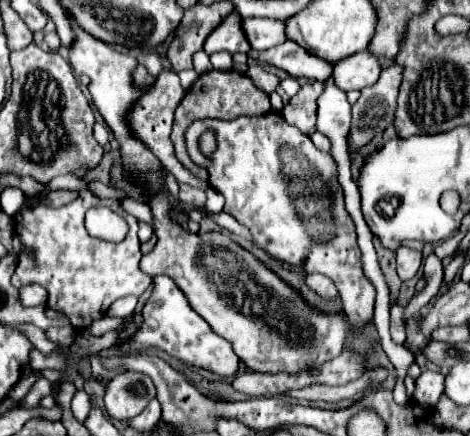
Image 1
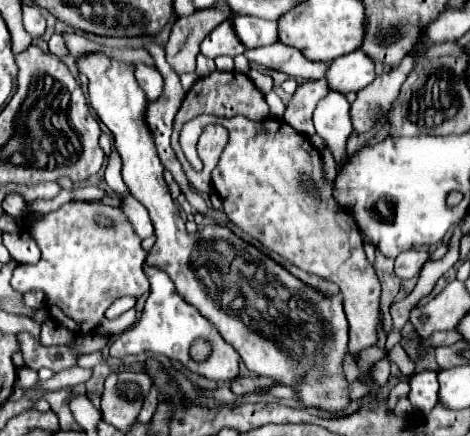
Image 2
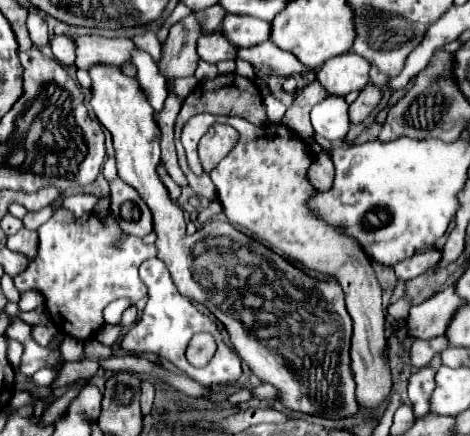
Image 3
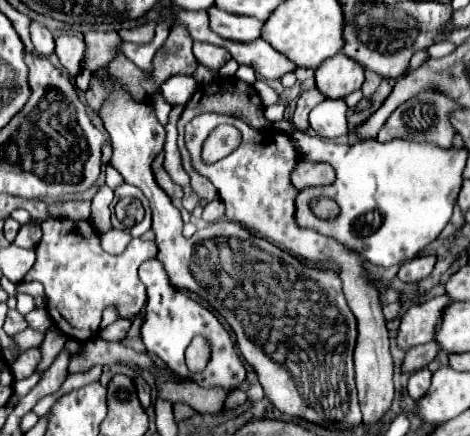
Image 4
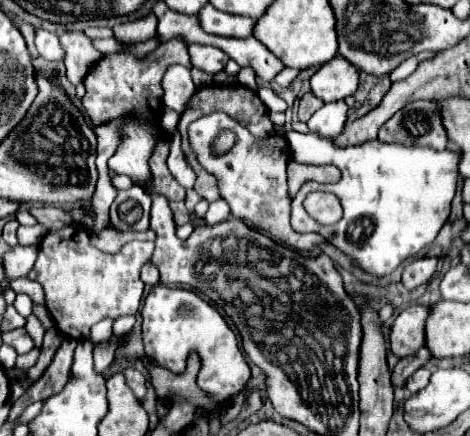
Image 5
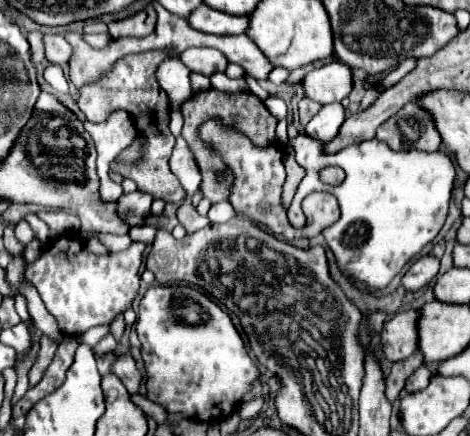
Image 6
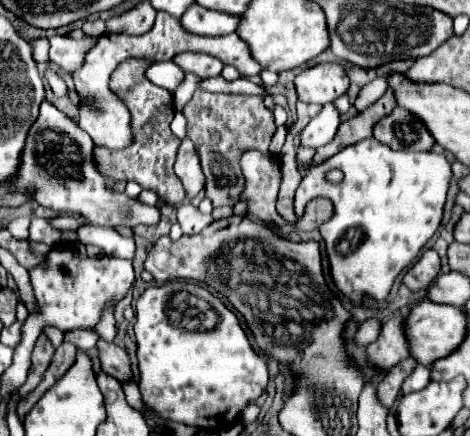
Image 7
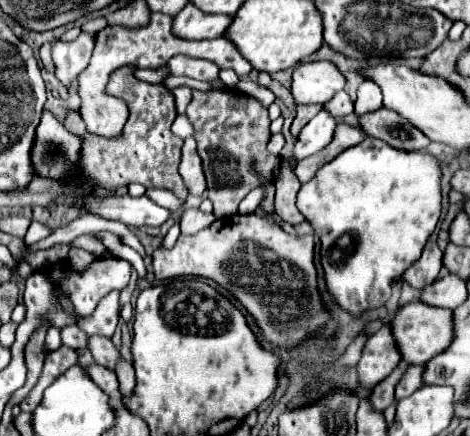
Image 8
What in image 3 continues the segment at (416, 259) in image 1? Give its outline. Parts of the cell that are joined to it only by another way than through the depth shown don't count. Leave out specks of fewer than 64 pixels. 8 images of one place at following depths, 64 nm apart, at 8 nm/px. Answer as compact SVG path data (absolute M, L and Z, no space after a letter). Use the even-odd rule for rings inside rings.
M434 248L428 250L428 252L416 252L414 256L402 260L400 264L394 266L396 276L398 276L400 280L412 280L412 278L424 274L430 266L434 266L436 262L439 262L441 256L442 254Z

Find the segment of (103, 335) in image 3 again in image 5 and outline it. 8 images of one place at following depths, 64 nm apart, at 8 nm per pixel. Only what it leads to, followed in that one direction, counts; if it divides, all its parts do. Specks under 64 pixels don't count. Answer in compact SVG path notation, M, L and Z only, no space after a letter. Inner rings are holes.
M134 315L123 316L113 322L113 336L121 339L133 328L136 322Z

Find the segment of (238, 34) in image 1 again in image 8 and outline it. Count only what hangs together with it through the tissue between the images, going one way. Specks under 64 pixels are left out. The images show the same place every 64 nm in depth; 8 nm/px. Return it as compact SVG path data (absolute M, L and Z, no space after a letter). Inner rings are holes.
M178 54L172 60L168 60L168 66L174 76L188 76L196 80L216 80L220 72L220 68L214 62L184 56L184 54Z

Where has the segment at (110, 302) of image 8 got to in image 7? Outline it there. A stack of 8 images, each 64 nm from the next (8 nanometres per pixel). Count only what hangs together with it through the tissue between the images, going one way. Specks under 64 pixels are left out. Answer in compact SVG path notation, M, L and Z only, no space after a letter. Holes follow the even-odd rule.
M104 312L104 320L100 320L96 330L100 332L102 340L112 342L114 336L116 336L116 330L114 330L114 312Z

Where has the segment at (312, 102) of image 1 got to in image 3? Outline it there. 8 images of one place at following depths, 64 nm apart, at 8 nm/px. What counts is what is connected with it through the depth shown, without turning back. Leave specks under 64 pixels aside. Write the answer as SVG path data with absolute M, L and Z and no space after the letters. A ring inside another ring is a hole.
M318 82L308 84L306 88L302 88L296 94L292 106L286 110L286 114L282 118L282 124L292 128L292 132L296 132L300 138L312 140L314 128L310 124L310 110L314 104L318 104L326 96L328 96L328 92L322 88L322 84L318 84Z

